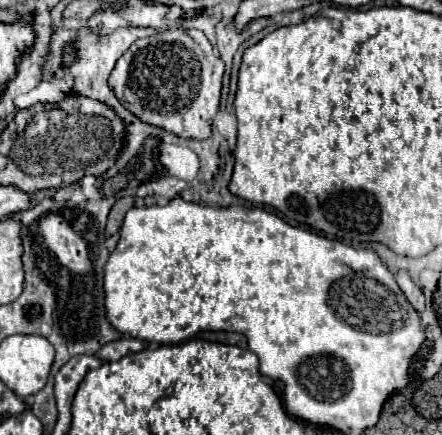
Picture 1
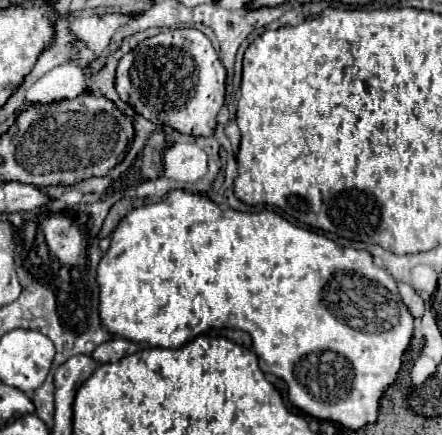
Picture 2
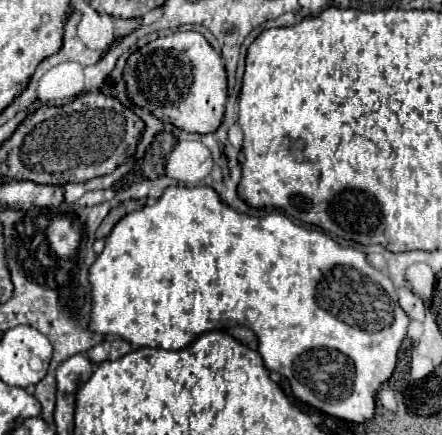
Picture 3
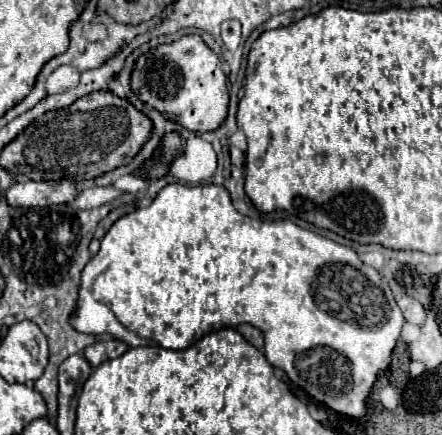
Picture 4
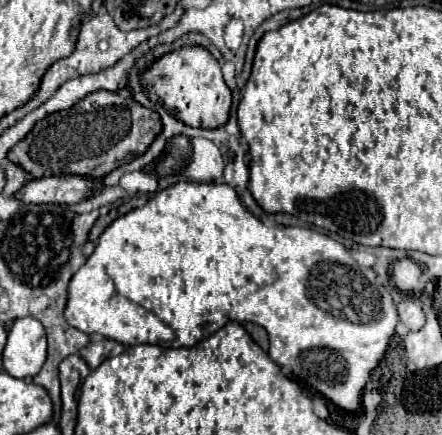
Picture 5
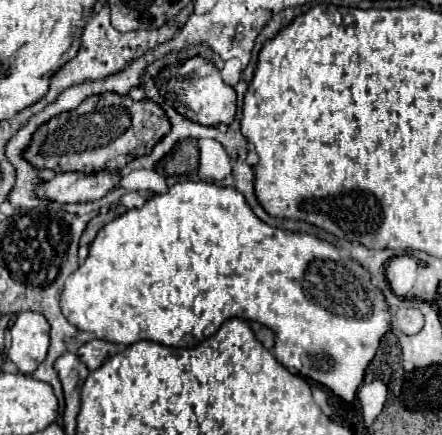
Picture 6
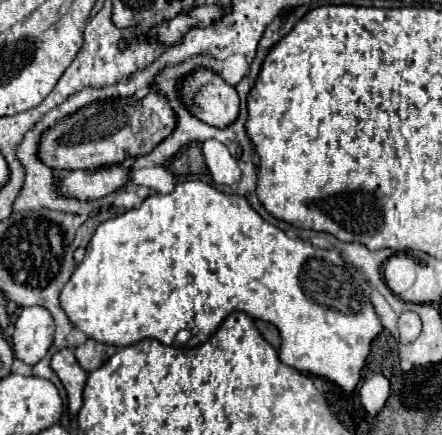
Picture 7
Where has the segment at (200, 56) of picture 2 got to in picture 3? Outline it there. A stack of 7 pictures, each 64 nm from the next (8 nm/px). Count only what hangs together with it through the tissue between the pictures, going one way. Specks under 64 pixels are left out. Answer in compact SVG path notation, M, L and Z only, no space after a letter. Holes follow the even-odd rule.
M176 32L148 42L128 58L124 70L128 98L148 108L156 118L170 120L176 128L196 134L216 132L226 110L226 70L222 58L200 32Z

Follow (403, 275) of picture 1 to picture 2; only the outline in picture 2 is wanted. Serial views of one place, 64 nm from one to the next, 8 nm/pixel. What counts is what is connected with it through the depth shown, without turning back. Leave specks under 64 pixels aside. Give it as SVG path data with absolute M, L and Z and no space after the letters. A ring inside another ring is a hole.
M400 282L398 284L398 292L402 296L402 302L410 310L410 314L414 318L422 318L422 314L424 314L424 300L414 292L414 288L408 286L408 284L404 284L404 282Z

